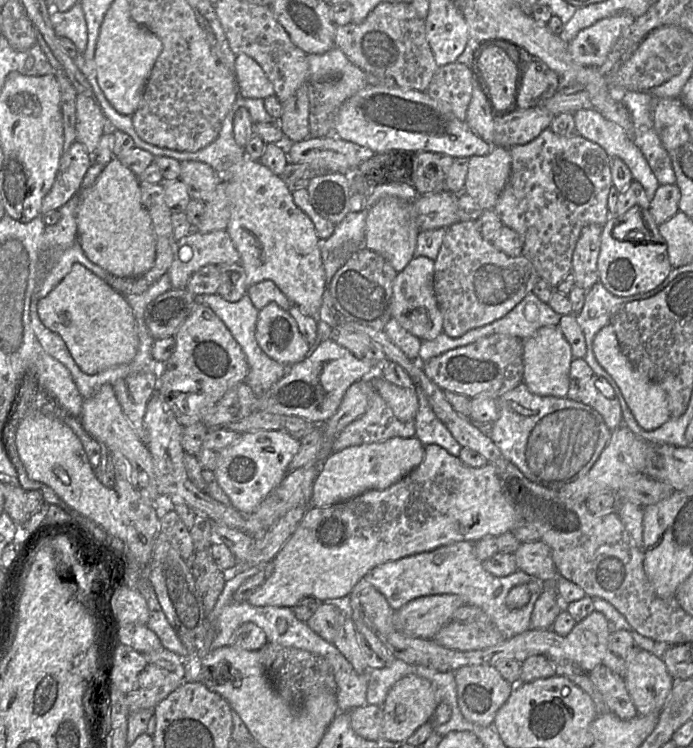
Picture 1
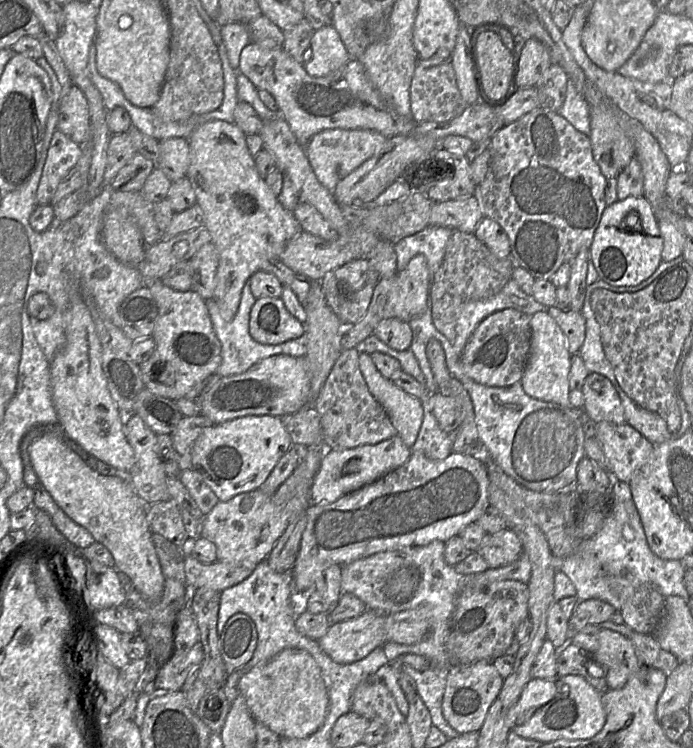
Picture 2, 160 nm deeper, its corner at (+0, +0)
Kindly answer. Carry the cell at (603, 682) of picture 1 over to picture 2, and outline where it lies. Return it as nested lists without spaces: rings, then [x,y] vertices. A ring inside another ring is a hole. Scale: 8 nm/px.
[[[571,642],[557,648],[557,675],[578,675],[592,685],[601,696],[609,691],[605,668],[596,661],[593,653]]]

